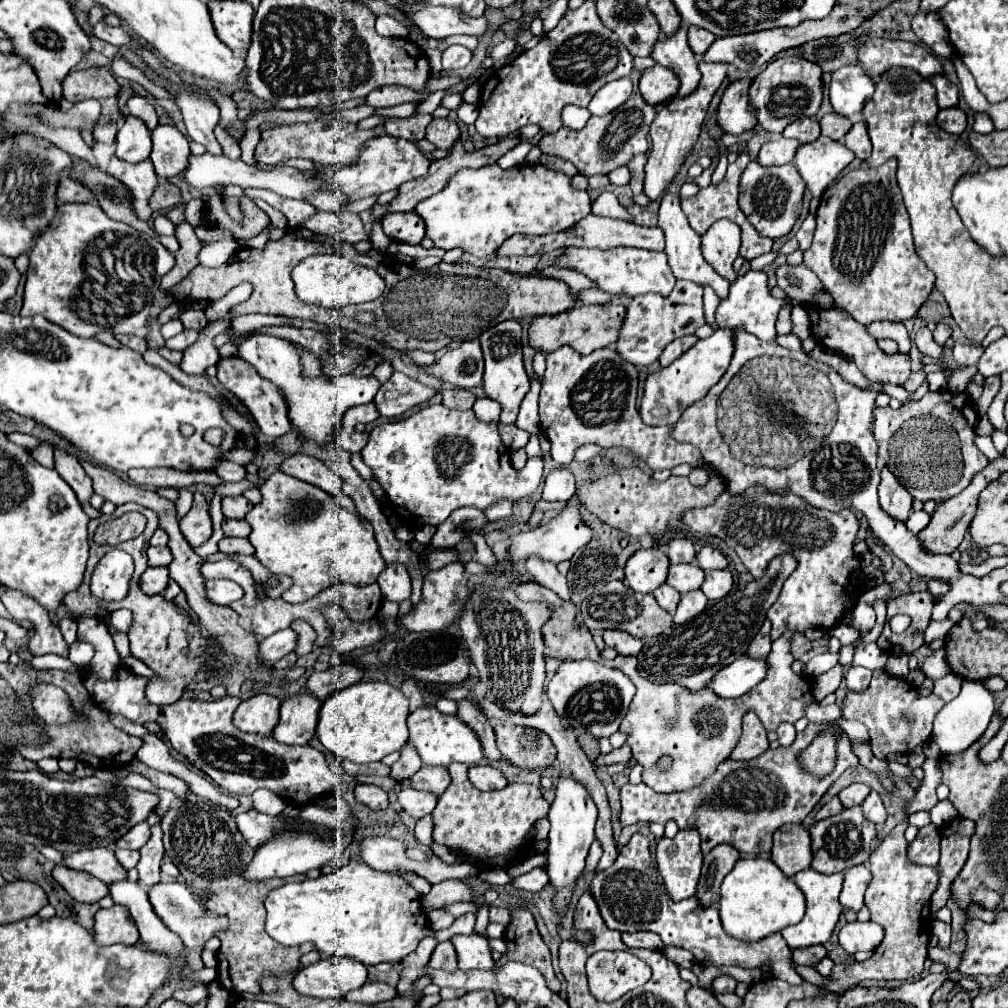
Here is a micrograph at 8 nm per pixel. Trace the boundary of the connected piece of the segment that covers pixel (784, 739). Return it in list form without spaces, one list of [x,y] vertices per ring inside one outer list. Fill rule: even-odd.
[[[779,724],[777,728],[777,734],[779,734],[779,742],[781,746],[791,746],[793,740],[795,740],[795,726],[793,724]]]

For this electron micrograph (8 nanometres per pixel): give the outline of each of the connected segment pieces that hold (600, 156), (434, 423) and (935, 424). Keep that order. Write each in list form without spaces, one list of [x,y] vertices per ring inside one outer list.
[[[633,94],[625,104],[621,104],[617,110],[613,110],[607,116],[591,116],[585,128],[581,130],[569,130],[561,128],[559,132],[545,134],[539,140],[539,148],[545,154],[559,156],[563,160],[569,160],[577,166],[579,172],[593,176],[593,174],[609,174],[619,166],[625,166],[635,154],[645,154],[649,150],[647,134],[649,126],[655,118],[655,108],[647,104],[641,94]]]
[[[443,404],[425,406],[417,414],[397,420],[397,422],[383,422],[375,426],[369,434],[369,440],[365,448],[361,450],[363,462],[375,472],[377,482],[381,484],[387,500],[391,506],[401,514],[399,520],[405,526],[419,528],[425,524],[439,526],[449,518],[449,514],[455,508],[461,506],[475,506],[479,510],[495,504],[499,498],[509,498],[517,502],[519,498],[533,496],[541,476],[543,476],[543,460],[541,458],[529,458],[523,470],[515,470],[507,458],[507,448],[501,442],[501,436],[497,432],[497,424],[485,424],[479,422],[473,414],[473,410],[459,412],[445,408]]]
[[[949,390],[927,392],[919,402],[905,404],[899,410],[891,406],[877,408],[873,424],[879,458],[887,460],[887,468],[907,490],[915,490],[915,494],[933,490],[935,502],[959,494],[989,462],[973,444],[977,412],[965,394],[951,394]]]

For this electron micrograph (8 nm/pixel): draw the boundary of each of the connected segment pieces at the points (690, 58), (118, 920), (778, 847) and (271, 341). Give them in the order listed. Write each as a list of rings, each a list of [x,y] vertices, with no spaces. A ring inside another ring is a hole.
[[[681,26],[673,36],[661,36],[653,46],[651,58],[661,66],[671,68],[679,76],[681,88],[677,98],[695,92],[695,86],[701,80],[701,72],[697,68],[697,58],[687,44],[687,28]]]
[[[111,906],[107,910],[101,908],[95,914],[93,940],[99,946],[135,944],[139,940],[139,930],[135,928],[135,922],[129,918],[127,908],[123,906]]]
[[[785,824],[773,836],[771,860],[781,868],[781,872],[793,878],[797,872],[809,868],[811,864],[811,838],[809,832],[797,828],[801,824]],[[793,828],[793,830],[785,830]]]
[[[251,334],[241,346],[239,346],[239,356],[255,366],[259,376],[265,380],[273,382],[283,398],[287,400],[287,416],[295,432],[305,440],[305,442],[335,442],[337,430],[343,414],[359,404],[369,404],[373,402],[377,390],[379,390],[379,380],[375,376],[365,376],[365,378],[355,378],[353,374],[337,376],[337,378],[327,378],[327,376],[305,376],[301,358],[297,352],[297,346],[291,340],[271,336],[271,334]]]

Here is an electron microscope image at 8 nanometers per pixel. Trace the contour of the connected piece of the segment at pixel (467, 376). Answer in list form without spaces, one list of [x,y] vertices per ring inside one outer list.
[[[465,340],[459,348],[451,348],[435,364],[425,366],[423,370],[455,388],[471,390],[479,386],[483,378],[483,354],[479,340]]]

